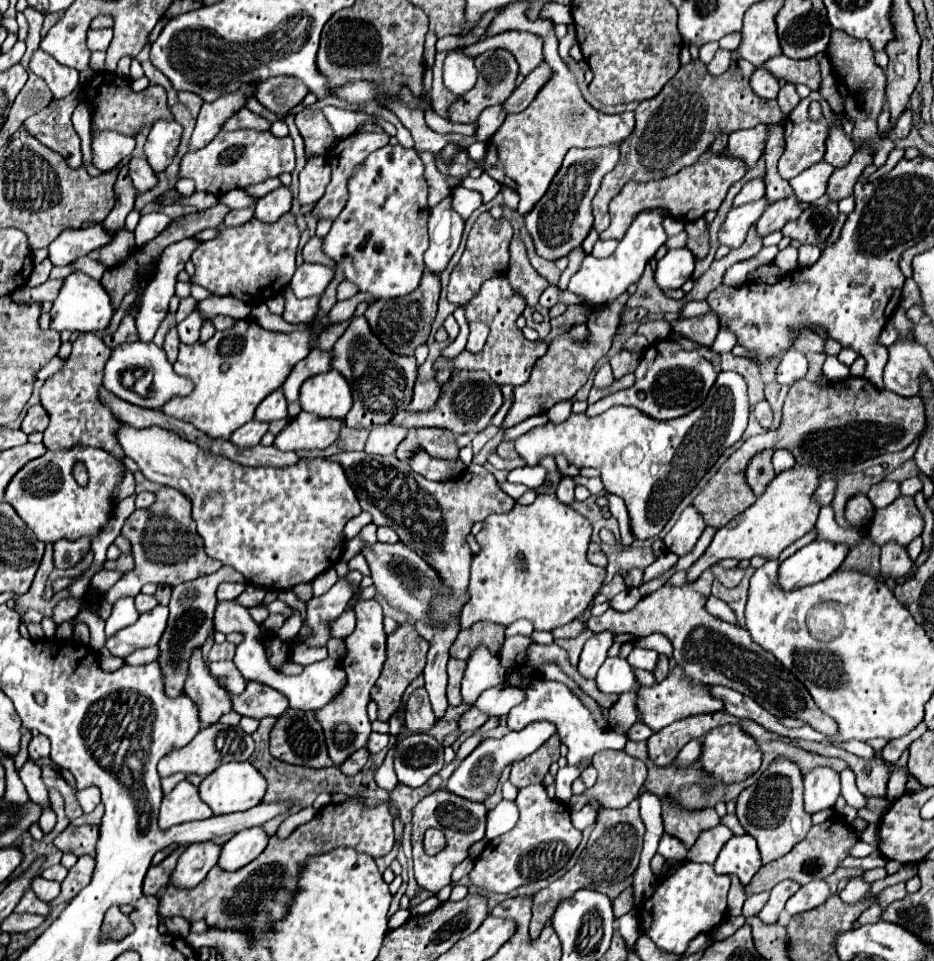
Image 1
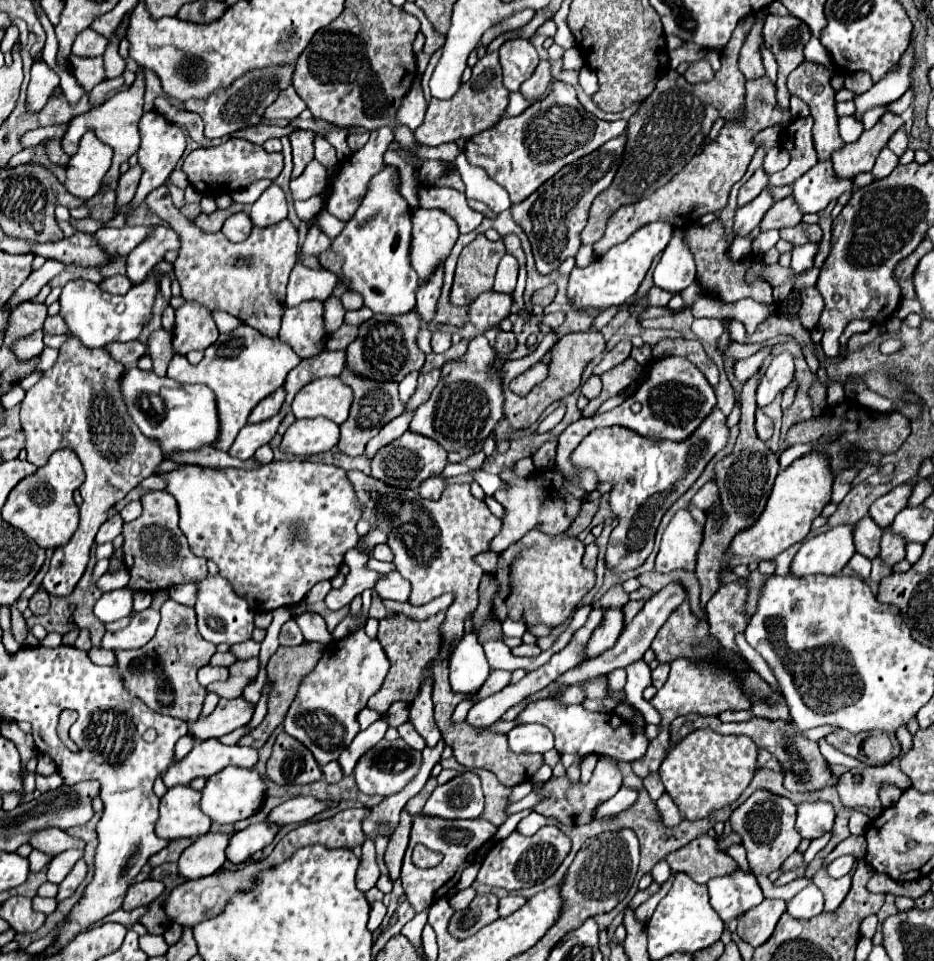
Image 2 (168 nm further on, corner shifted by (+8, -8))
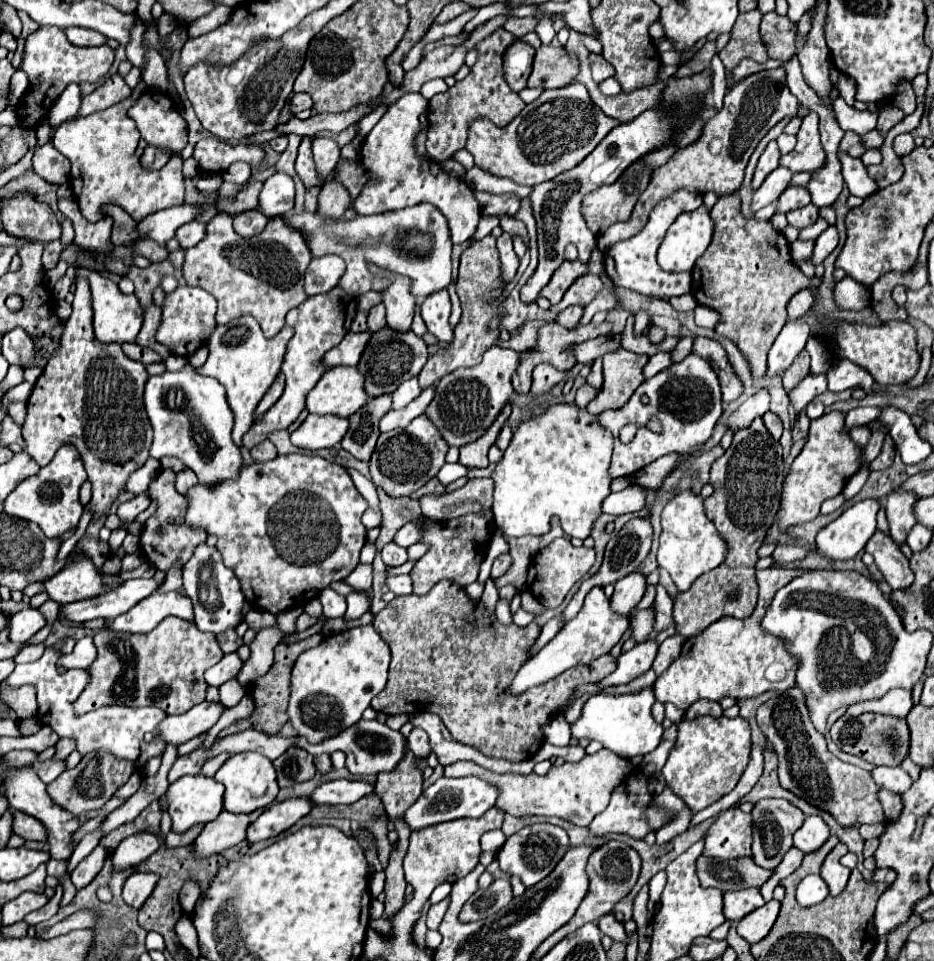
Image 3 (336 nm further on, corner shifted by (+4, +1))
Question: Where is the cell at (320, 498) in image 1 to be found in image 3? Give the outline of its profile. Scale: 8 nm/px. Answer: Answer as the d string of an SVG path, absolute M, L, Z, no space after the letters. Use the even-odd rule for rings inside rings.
M284 454L284 456L276 456L274 460L270 462L254 462L250 466L242 466L240 468L240 474L238 478L230 478L230 480L222 480L218 482L216 486L204 486L204 484L196 484L192 486L188 492L186 492L186 500L188 500L188 510L186 510L186 524L188 526L198 526L198 528L204 528L206 532L214 534L218 538L218 552L222 554L222 560L224 564L236 572L236 576L240 578L240 584L242 584L242 590L244 590L244 596L248 600L248 604L252 608L260 608L260 610L268 610L268 612L280 612L280 610L288 610L288 608L298 608L298 606L304 606L308 600L312 600L314 596L318 596L320 590L324 590L330 582L334 580L344 580L358 564L358 556L360 556L360 550L366 542L366 528L364 524L360 522L360 516L364 514L364 510L368 508L364 496L356 490L348 470L336 462L330 462L322 456L306 456L306 454Z

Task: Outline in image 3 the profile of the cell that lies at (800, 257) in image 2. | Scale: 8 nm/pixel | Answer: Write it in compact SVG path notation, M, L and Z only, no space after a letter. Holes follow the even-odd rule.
M830 226L830 228L824 230L824 232L816 238L816 242L814 242L814 252L812 252L812 258L810 258L812 264L814 264L814 266L822 264L824 258L826 258L836 246L838 246L838 232L836 232L834 226Z

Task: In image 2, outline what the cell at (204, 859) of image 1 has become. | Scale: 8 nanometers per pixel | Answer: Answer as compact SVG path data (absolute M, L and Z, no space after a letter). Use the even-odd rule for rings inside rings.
M206 833L198 837L180 857L178 873L184 879L200 879L216 873L226 861L230 833Z

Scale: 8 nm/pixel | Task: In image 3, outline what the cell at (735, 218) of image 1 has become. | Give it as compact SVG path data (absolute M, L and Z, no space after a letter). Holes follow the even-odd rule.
M778 166L766 180L764 184L754 192L752 196L752 212L758 212L760 208L772 204L774 200L778 200L778 196L786 190L786 186L790 184L792 172L788 168Z

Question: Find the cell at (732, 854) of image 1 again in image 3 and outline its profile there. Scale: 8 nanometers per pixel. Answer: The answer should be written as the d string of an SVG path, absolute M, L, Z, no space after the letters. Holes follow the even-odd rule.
M758 888L724 892L724 916L734 922L742 920L746 914L750 914L754 908L762 904L764 904L764 898Z

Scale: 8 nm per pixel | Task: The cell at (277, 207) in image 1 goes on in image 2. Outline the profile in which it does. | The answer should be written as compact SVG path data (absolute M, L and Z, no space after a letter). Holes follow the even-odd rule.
M274 183L250 207L250 219L256 227L274 225L274 223L286 219L286 215L288 215L288 205L286 205L284 191Z

